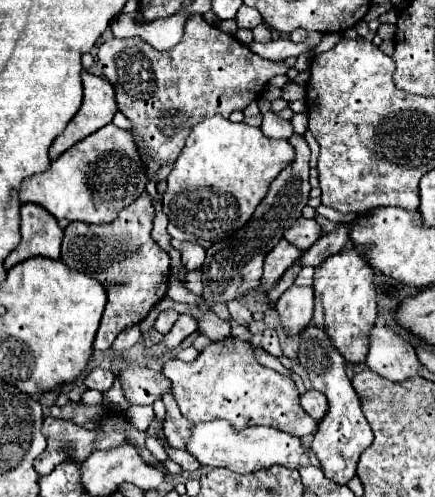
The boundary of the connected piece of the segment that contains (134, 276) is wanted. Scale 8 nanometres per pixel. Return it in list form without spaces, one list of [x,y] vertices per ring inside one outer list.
[[[144,191],[108,225],[86,225],[76,221],[64,229],[62,263],[100,281],[108,295],[94,349],[106,351],[124,329],[138,325],[166,295],[166,287],[170,281],[170,257],[152,241],[152,221],[154,207],[148,193]]]

